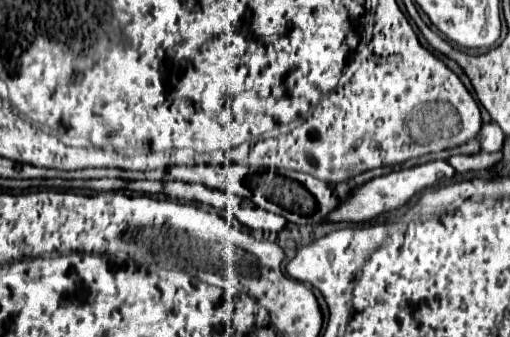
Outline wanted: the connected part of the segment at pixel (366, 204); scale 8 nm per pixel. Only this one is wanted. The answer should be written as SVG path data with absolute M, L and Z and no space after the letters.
M430 161L424 165L416 165L410 169L400 169L400 171L392 171L390 175L382 175L378 179L372 179L370 183L364 183L358 191L354 191L354 195L350 195L350 199L346 199L346 203L342 203L342 207L338 207L338 211L334 211L334 215L330 215L330 219L326 219L328 223L338 223L338 221L350 221L350 223L362 223L366 219L372 219L376 215L380 215L382 211L390 211L390 209L398 209L402 207L412 195L416 195L422 189L428 189L432 185L436 185L440 179L452 179L454 177L454 169L446 163L446 161Z

